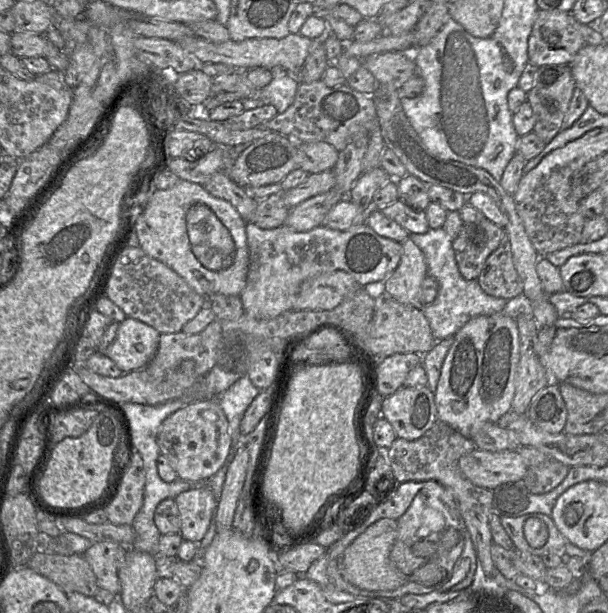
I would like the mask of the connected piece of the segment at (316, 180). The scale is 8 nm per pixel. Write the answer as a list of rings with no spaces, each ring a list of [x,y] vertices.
[[[333,168],[319,173],[310,174],[296,187],[283,191],[283,200],[288,208],[293,208],[303,201],[334,188],[336,183]]]

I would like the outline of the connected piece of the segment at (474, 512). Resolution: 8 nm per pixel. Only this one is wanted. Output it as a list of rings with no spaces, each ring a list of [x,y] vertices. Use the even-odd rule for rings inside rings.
[[[437,419],[433,426],[425,432],[425,434],[412,441],[408,441],[403,438],[397,437],[392,443],[391,447],[387,451],[383,451],[386,458],[391,465],[394,477],[400,482],[419,482],[432,480],[440,485],[446,487],[446,489],[453,495],[455,501],[458,504],[461,516],[464,520],[466,528],[470,534],[474,549],[476,551],[477,561],[483,567],[483,571],[486,576],[494,576],[498,573],[498,569],[492,560],[490,549],[493,544],[491,530],[489,526],[489,518],[492,514],[492,502],[493,502],[493,490],[486,489],[474,485],[469,479],[467,479],[459,468],[459,459],[470,453],[471,451],[477,449],[475,443],[471,438],[464,437],[457,430],[453,429],[451,426],[445,422]]]

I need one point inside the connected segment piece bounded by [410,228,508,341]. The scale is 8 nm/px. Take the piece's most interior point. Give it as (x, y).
(458, 300)

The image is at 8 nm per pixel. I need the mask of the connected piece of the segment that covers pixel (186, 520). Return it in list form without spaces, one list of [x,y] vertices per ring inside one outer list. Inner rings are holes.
[[[204,484],[178,494],[174,498],[180,515],[180,535],[183,541],[199,543],[215,515],[217,500]]]

